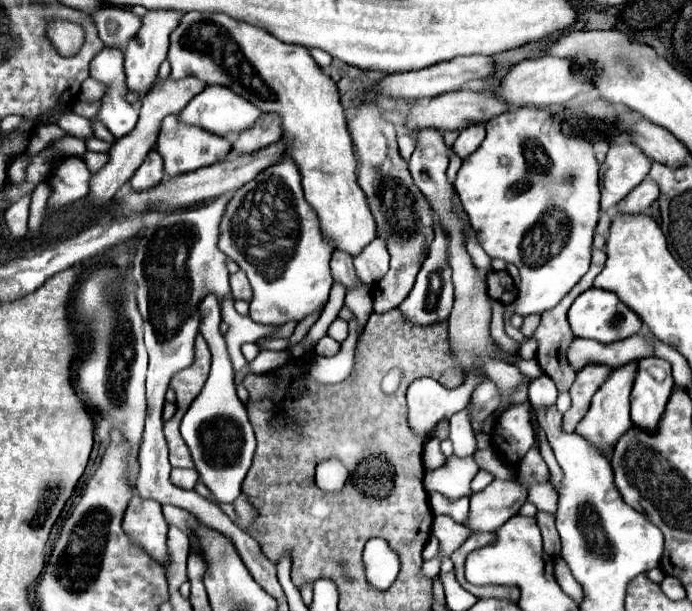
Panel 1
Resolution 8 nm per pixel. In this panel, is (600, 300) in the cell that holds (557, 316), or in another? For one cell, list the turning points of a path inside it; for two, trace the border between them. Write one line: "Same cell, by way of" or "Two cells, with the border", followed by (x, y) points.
Two cells, with the border (575, 338), (567, 318), (568, 311), (571, 304), (584, 291), (593, 288)

